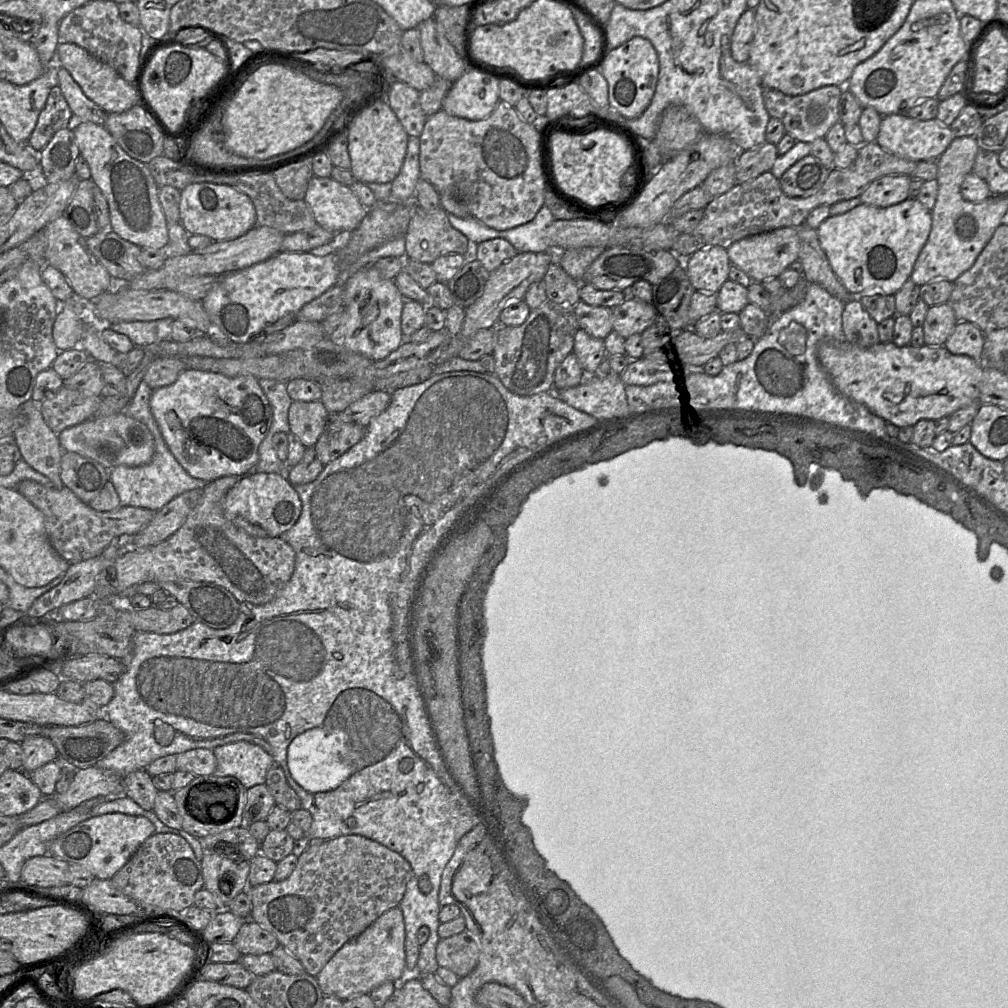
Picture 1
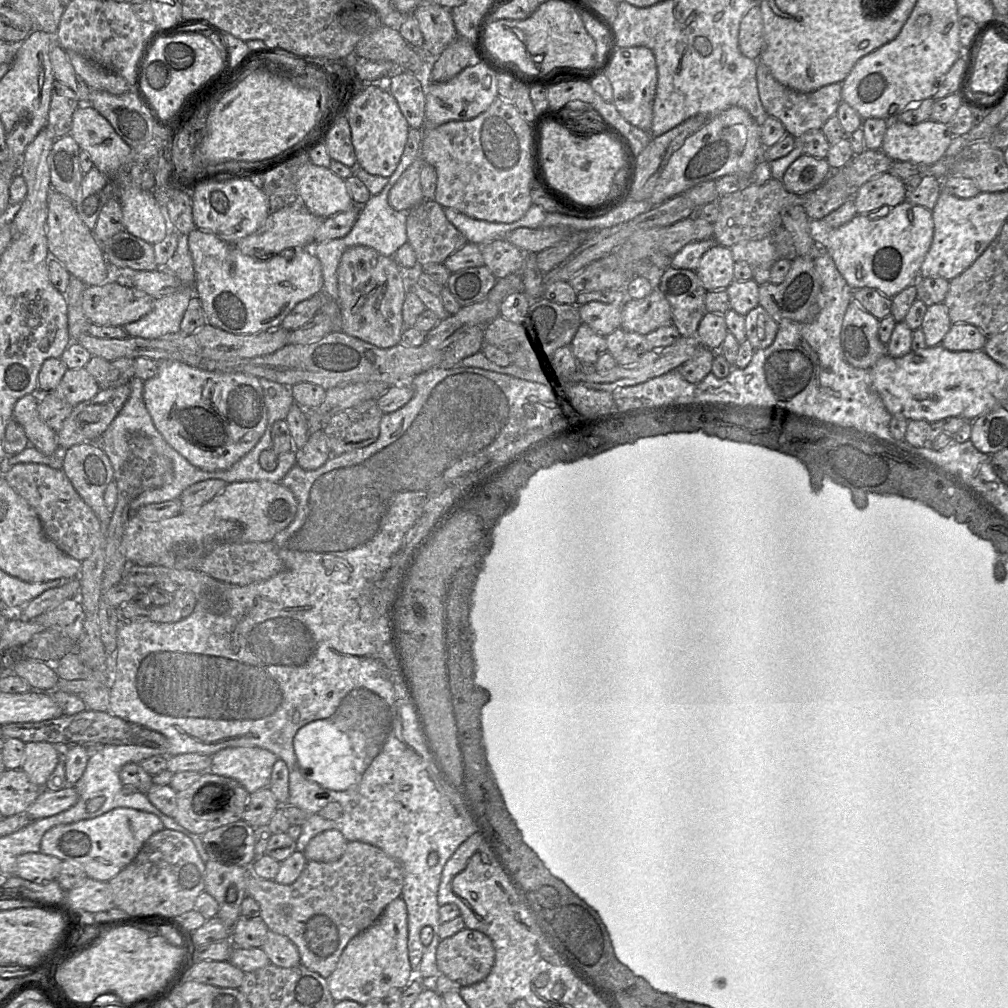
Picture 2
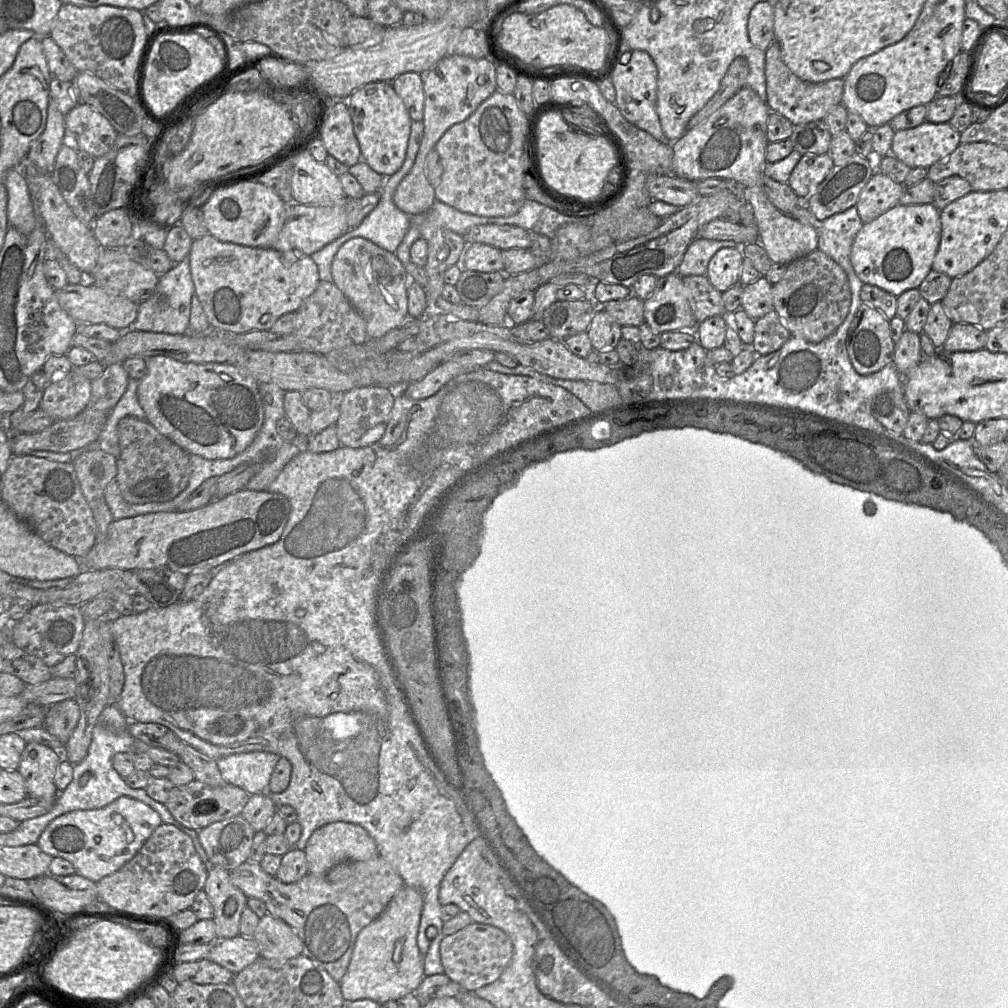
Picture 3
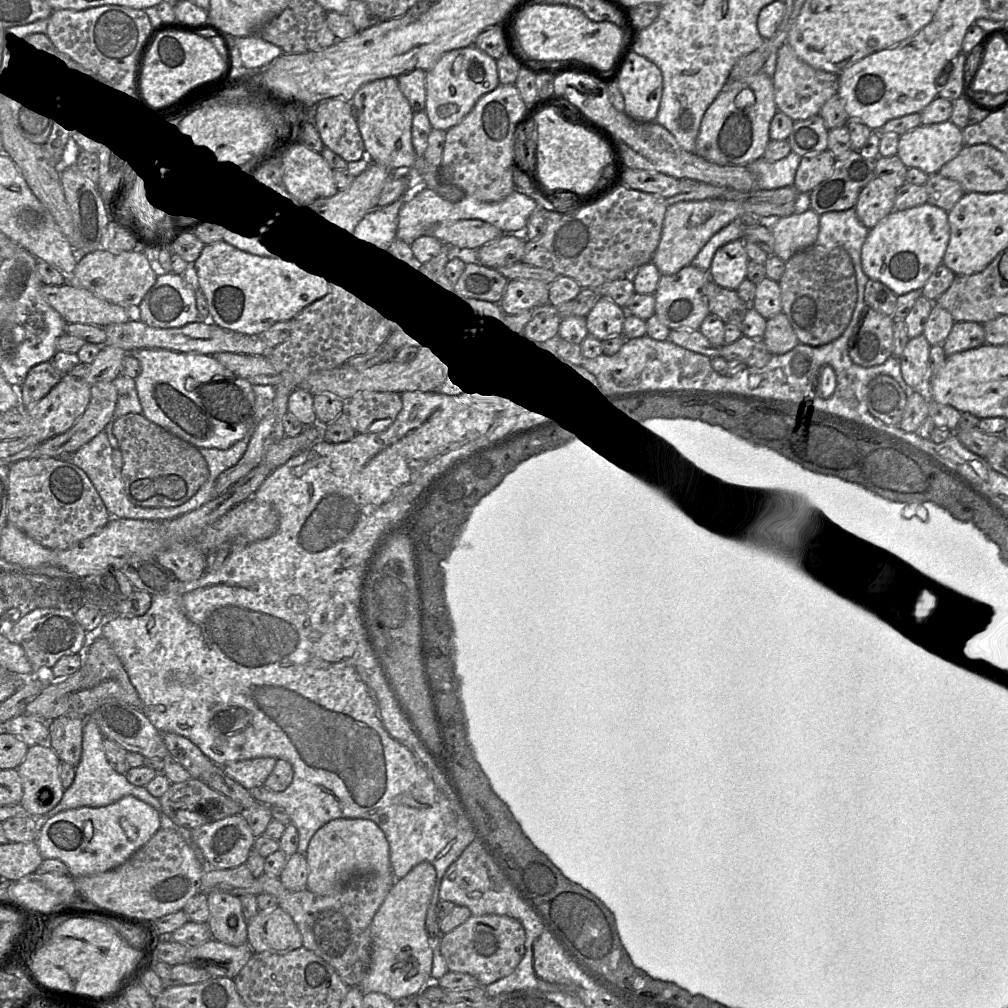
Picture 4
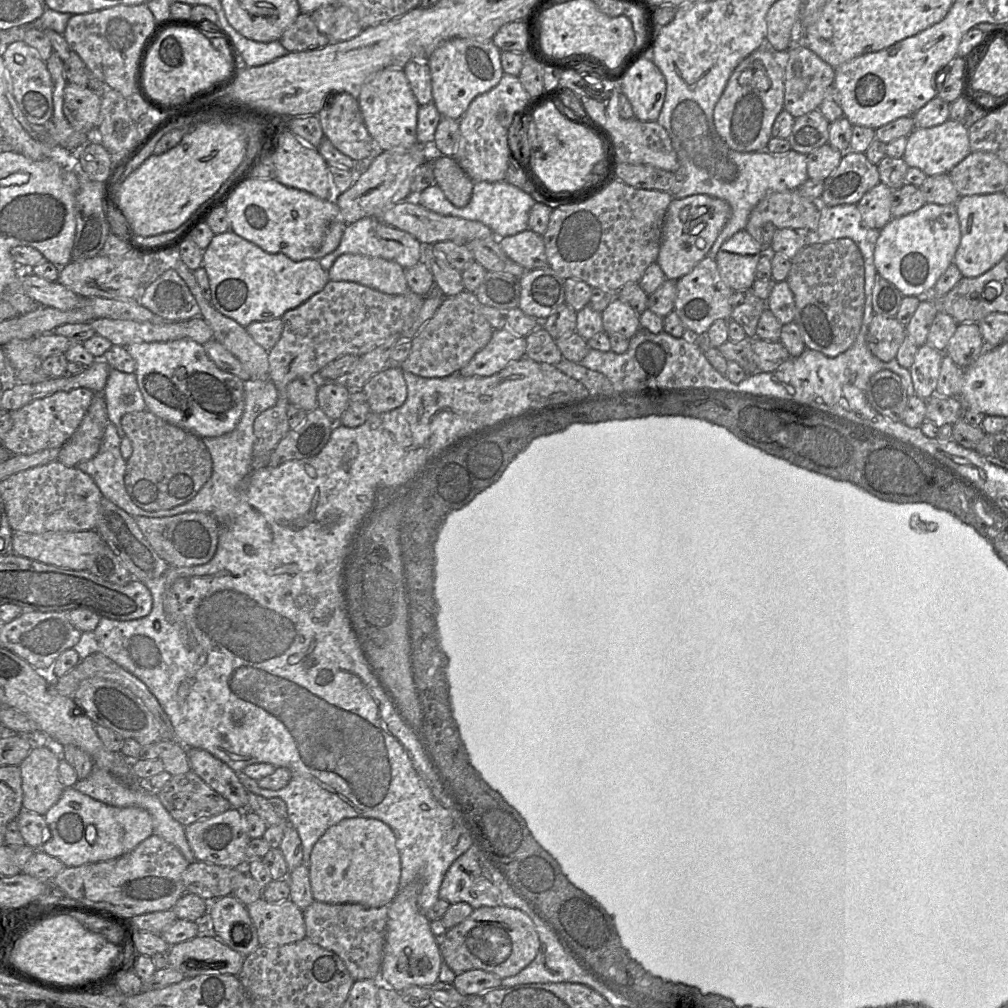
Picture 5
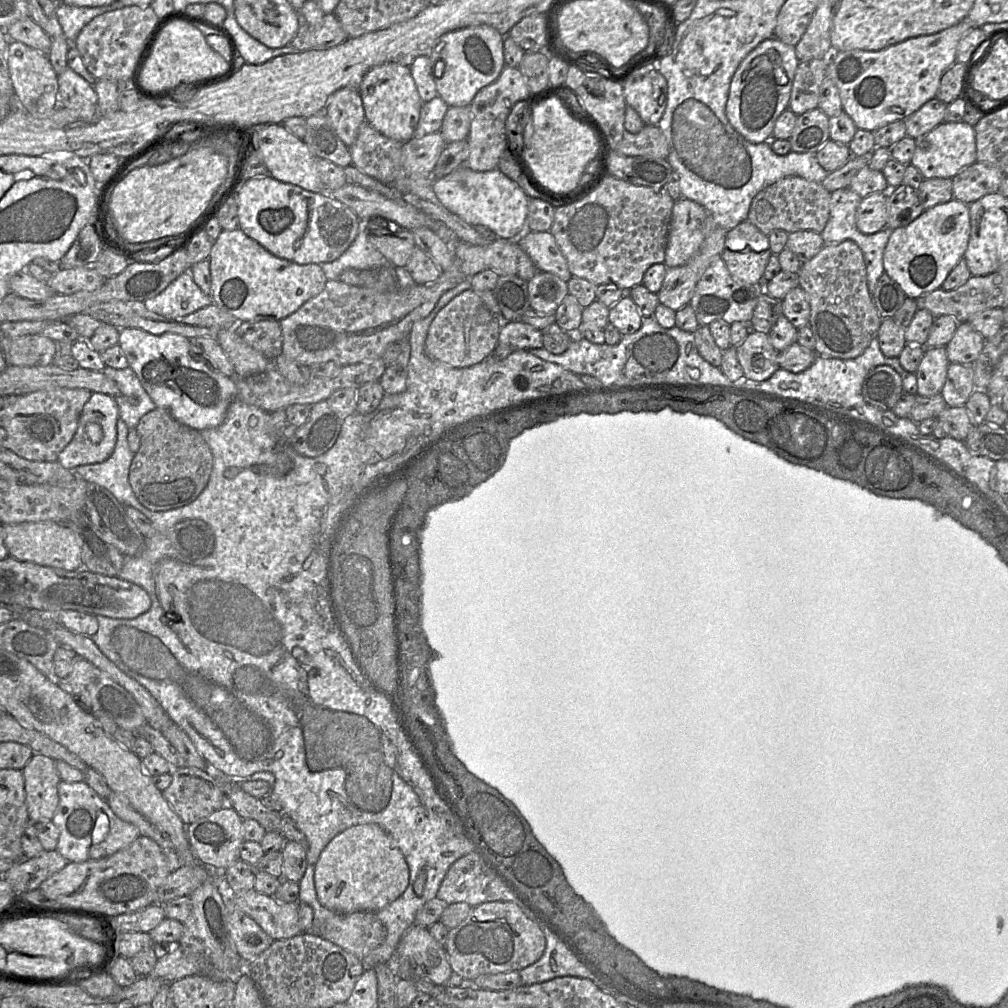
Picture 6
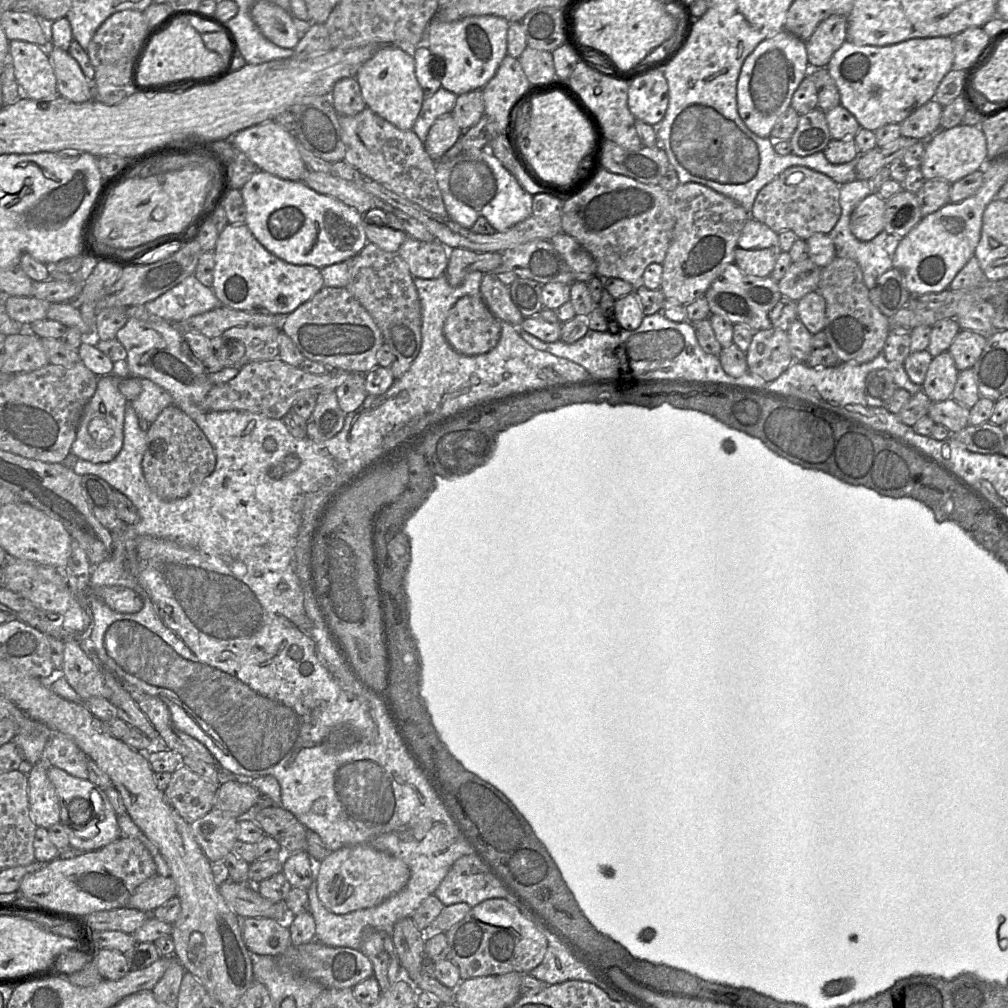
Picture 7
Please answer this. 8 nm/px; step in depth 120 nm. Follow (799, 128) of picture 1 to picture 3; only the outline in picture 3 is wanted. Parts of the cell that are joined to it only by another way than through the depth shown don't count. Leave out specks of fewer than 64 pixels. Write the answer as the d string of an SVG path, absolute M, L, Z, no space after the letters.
M777 41L766 49L765 77L767 104L771 112L785 116L793 125L824 120L832 108L842 103L844 79L835 78L814 83L799 78L784 62L781 45Z

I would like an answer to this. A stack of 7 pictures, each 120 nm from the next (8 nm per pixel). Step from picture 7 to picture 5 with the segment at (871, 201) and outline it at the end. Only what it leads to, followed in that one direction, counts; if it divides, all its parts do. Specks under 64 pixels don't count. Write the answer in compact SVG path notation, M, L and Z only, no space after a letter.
M879 182L857 203L863 225L881 230L891 219L892 189Z

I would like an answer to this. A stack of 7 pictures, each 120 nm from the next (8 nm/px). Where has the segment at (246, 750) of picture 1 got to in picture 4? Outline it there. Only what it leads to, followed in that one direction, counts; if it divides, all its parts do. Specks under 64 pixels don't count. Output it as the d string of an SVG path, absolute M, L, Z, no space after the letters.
M260 757L226 763L224 772L244 788L262 786L276 765L276 758Z

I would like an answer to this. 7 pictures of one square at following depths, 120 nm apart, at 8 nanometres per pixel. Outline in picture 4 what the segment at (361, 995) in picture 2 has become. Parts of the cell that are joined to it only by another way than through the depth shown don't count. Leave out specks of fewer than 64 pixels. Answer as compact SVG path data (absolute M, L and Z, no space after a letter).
M429 862L418 864L405 877L395 881L371 922L371 965L366 977L357 986L364 995L377 992L386 995L393 1001L399 1000L400 998L412 998L432 982L433 950L425 927L425 921L435 881L436 871Z

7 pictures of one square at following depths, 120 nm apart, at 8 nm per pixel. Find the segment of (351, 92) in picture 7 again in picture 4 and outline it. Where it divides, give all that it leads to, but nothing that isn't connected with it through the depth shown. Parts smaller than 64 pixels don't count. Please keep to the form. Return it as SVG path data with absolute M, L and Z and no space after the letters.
M336 98L321 101L314 107L312 122L324 146L347 163L366 157L366 150L351 102Z

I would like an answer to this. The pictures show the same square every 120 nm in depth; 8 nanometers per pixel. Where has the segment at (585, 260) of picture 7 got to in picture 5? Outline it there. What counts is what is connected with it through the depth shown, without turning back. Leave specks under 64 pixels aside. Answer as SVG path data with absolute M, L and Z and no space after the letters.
M527 229L514 236L498 239L506 256L527 271L548 267L543 235Z

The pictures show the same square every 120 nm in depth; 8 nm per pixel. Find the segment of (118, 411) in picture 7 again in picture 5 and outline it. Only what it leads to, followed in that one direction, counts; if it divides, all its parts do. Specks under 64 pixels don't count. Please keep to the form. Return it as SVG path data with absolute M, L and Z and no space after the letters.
M95 394L78 428L60 448L57 460L67 467L93 458L99 451L108 423L106 402L102 394Z

